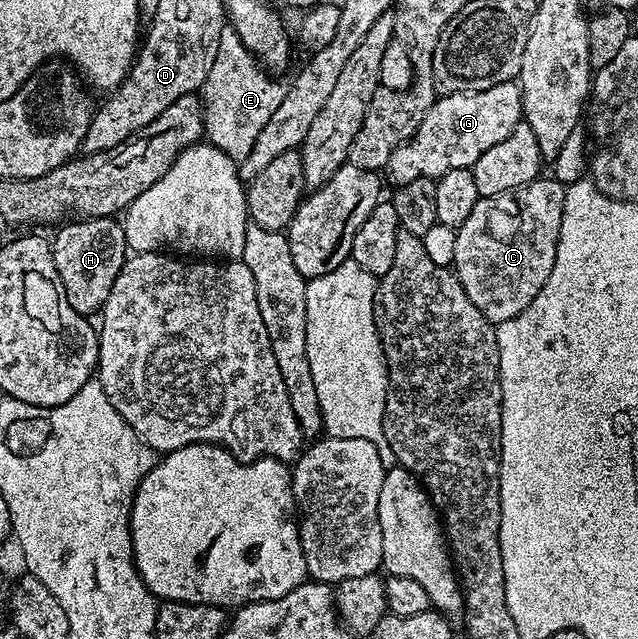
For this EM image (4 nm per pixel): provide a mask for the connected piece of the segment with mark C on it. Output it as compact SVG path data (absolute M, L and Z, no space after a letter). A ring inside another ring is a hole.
M541 177L513 191L483 196L476 202L474 209L470 209L470 217L466 217L464 224L455 228L457 240L451 266L466 297L487 317L489 323L499 325L522 313L522 309L526 309L534 297L538 297L542 285L546 285L554 269L554 257L560 240L564 188L565 184L555 177ZM518 283L532 285L526 289L514 289Z

